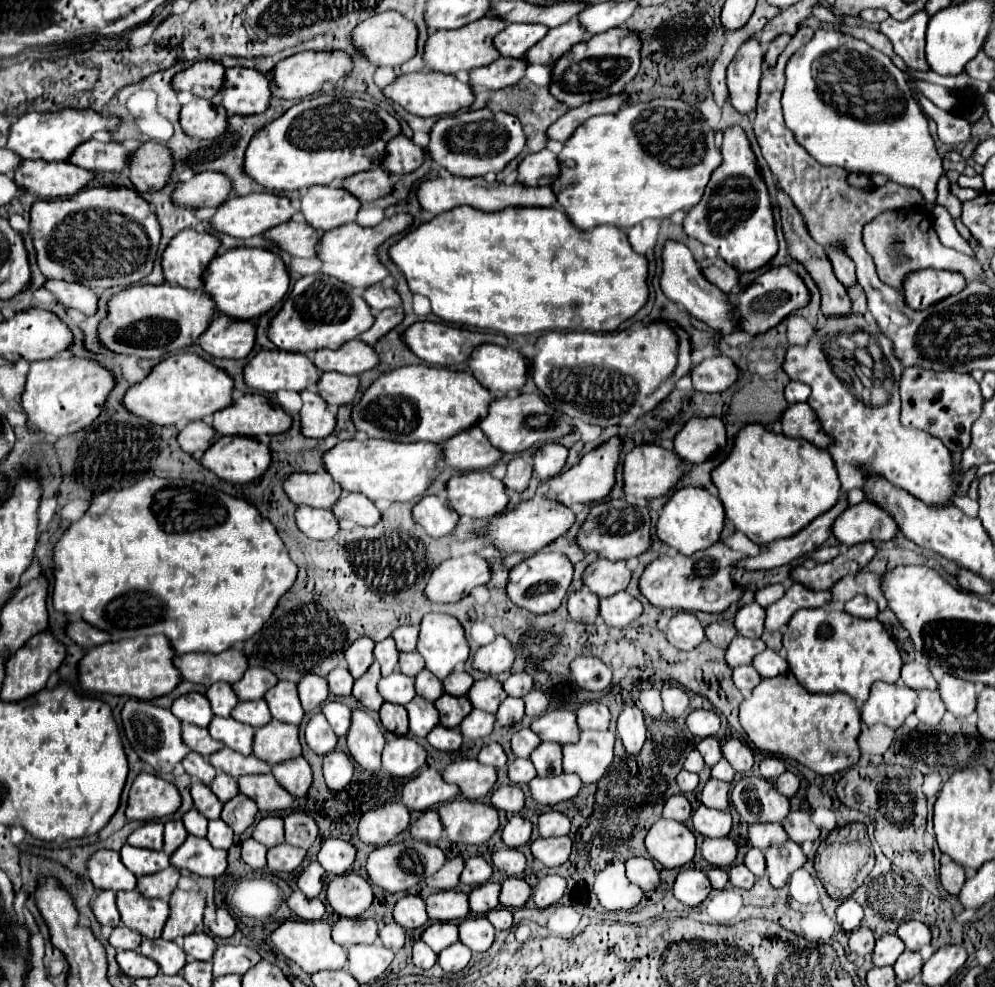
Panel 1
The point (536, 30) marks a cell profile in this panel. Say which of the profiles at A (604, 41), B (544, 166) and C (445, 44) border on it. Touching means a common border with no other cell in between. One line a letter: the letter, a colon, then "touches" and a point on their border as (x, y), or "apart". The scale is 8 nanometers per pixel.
A: apart
B: apart
C: touches (495, 36)

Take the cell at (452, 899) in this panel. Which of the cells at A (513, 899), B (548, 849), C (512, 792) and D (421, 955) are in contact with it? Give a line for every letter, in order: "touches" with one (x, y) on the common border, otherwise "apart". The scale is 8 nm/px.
A: apart
B: apart
C: apart
D: apart

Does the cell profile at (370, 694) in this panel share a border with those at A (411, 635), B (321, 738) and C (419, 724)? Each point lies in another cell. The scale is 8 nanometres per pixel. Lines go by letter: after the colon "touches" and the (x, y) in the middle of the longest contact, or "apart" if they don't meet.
A: apart
B: apart
C: apart

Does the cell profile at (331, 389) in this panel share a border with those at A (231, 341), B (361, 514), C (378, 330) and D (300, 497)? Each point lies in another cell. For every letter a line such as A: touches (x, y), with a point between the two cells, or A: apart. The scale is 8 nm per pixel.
A: apart
B: apart
C: apart
D: apart

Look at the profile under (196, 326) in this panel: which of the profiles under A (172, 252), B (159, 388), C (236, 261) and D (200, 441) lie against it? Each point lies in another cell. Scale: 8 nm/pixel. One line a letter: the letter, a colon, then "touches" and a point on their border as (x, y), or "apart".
A: touches (182, 287)
B: touches (172, 354)
C: touches (211, 299)
D: apart

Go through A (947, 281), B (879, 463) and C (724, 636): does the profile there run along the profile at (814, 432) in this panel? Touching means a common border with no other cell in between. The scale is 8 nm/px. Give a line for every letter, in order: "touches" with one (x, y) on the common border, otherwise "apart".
A: apart
B: touches (820, 424)
C: apart

